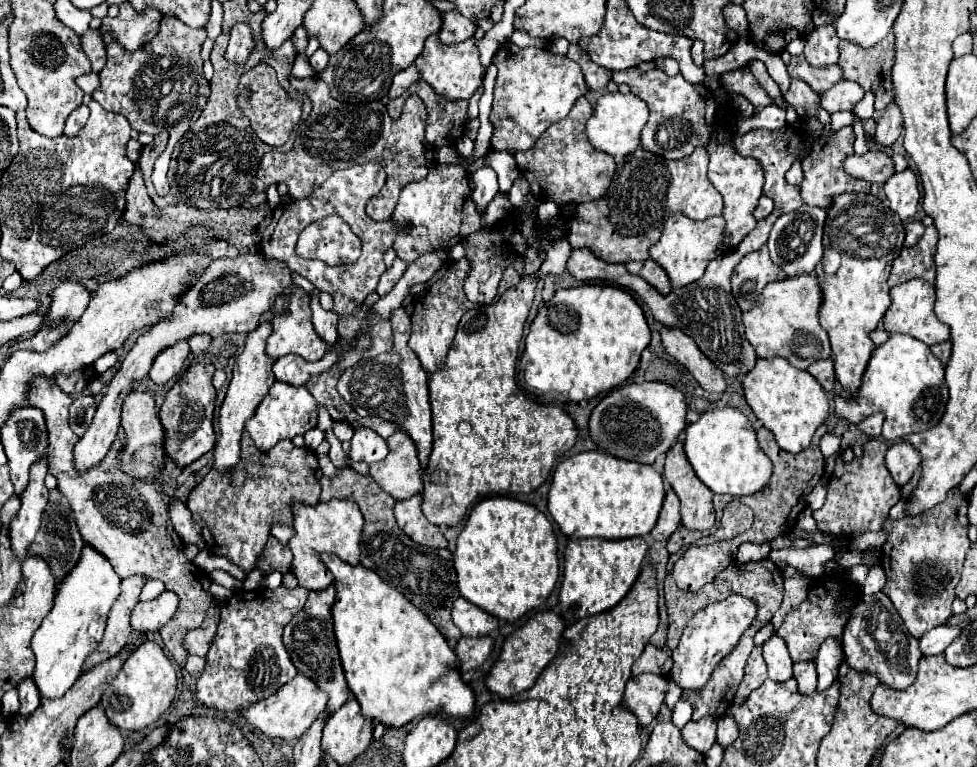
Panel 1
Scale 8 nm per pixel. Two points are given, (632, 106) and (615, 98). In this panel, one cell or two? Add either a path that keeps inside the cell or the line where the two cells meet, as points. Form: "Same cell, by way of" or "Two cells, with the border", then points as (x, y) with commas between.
Same cell, by way of (624, 105)

